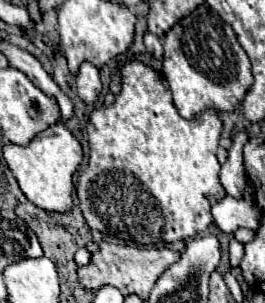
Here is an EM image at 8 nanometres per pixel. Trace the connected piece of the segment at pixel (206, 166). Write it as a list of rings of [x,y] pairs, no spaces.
[[[133,59],[121,65],[121,93],[111,107],[99,107],[89,115],[89,165],[77,179],[79,207],[87,225],[103,235],[137,245],[173,243],[205,231],[211,219],[211,205],[225,197],[219,183],[219,161],[215,157],[223,123],[215,109],[205,109],[193,119],[183,119],[171,99],[169,83],[149,65]]]

